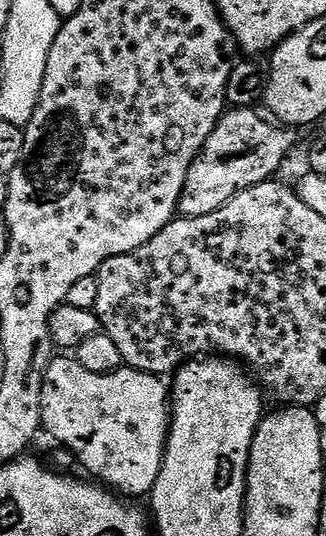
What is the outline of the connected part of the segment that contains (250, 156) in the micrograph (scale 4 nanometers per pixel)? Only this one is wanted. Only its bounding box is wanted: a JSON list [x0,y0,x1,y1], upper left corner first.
[179,108,294,217]

